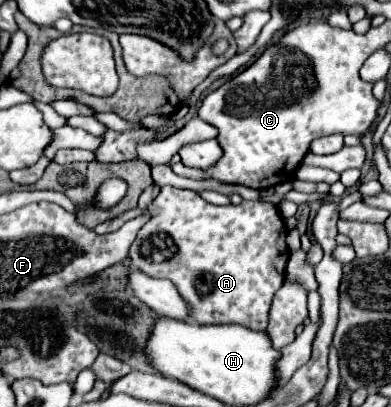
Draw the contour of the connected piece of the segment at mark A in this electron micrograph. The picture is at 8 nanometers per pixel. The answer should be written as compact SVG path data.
M164 186L148 206L148 212L150 220L140 228L130 248L130 266L152 278L170 280L188 302L190 318L196 324L232 322L250 330L266 330L270 302L284 282L288 264L288 256L282 252L286 224L278 206L264 200L244 200L240 206L214 206L202 200L194 190Z

